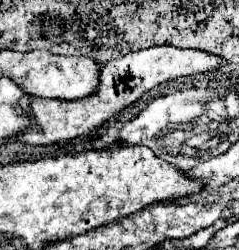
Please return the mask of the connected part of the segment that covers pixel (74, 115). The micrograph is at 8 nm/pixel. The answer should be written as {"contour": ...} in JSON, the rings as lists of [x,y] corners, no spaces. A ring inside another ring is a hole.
{"contour":[[[172,45],[150,47],[150,49],[140,49],[140,51],[128,53],[120,59],[108,61],[106,65],[100,67],[98,87],[86,99],[60,101],[60,99],[28,97],[32,125],[28,129],[24,129],[22,133],[18,133],[16,139],[30,143],[30,145],[50,145],[50,143],[72,141],[74,137],[92,133],[96,127],[100,127],[112,115],[122,111],[126,105],[138,101],[152,87],[156,87],[164,81],[170,81],[170,79],[208,73],[208,71],[218,69],[220,65],[222,65],[222,59],[212,53],[204,53],[204,51],[196,51],[196,49],[178,49]]]}

